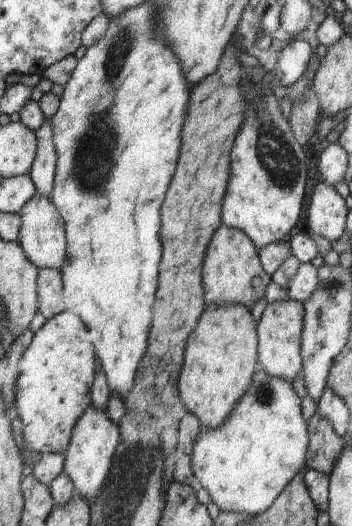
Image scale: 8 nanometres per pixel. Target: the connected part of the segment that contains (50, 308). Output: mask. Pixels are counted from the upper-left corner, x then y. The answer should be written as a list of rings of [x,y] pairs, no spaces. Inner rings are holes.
[[[39,269],[38,311],[46,320],[66,310],[62,299],[62,278],[55,269]]]

